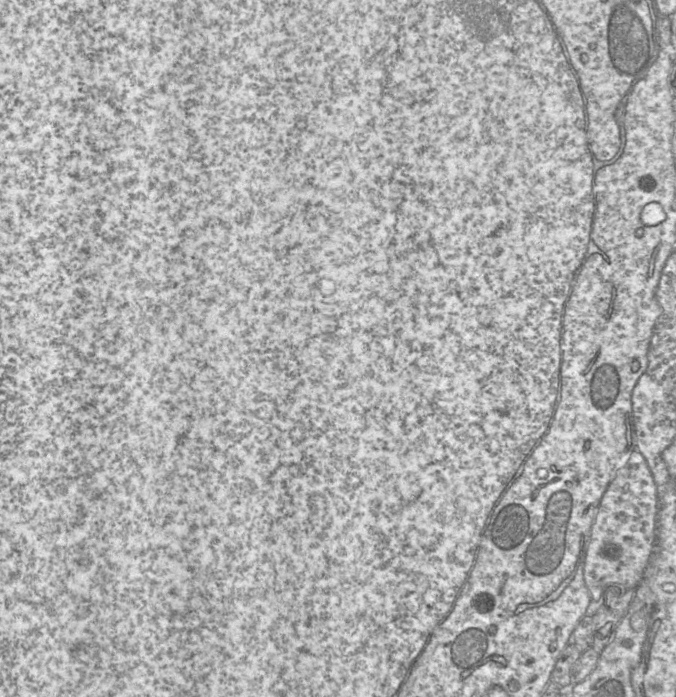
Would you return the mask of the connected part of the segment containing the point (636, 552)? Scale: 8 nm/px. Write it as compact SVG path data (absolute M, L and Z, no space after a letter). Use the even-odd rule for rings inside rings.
M633 449L624 458L621 465L616 470L608 487L606 488L600 500L599 506L596 510L595 516L593 518L593 522L589 530L588 543L585 551L583 577L584 577L585 585L590 594L592 603L599 602L604 589L606 588L606 586L610 584L620 584L626 587L627 589L636 589L638 585L641 583L641 581L644 578L645 571L651 562L653 553L655 552L656 539L657 539L658 512L659 512L659 498L658 498L657 488L653 480L652 474L641 453L637 449Z

